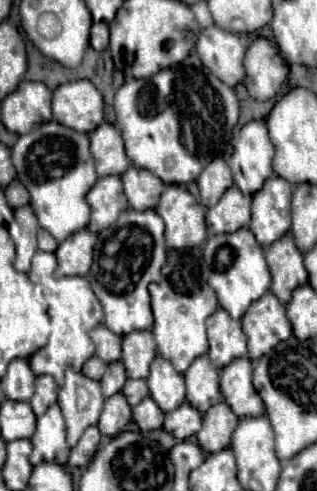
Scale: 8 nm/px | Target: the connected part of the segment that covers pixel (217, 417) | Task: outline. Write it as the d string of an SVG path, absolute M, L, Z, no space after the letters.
M224 402L214 404L214 408L210 408L210 412L202 416L202 428L196 434L200 448L208 454L228 448L236 424L238 424L238 418L234 416L228 404Z

